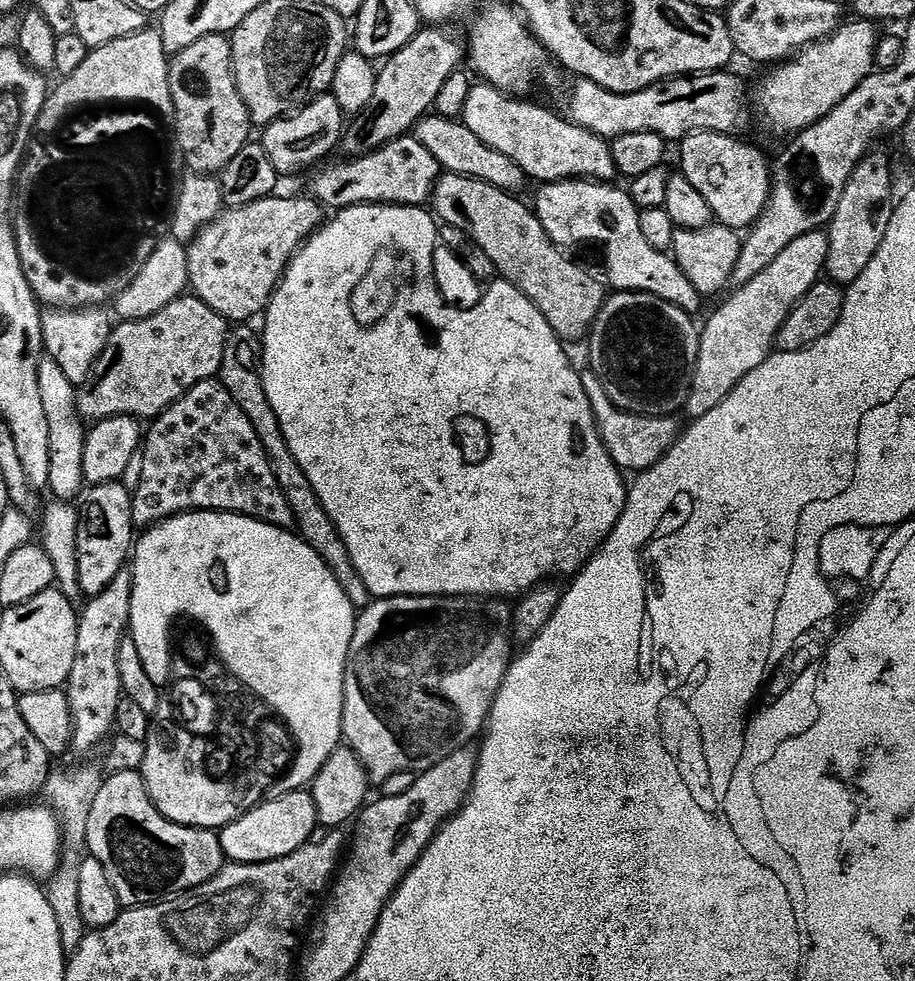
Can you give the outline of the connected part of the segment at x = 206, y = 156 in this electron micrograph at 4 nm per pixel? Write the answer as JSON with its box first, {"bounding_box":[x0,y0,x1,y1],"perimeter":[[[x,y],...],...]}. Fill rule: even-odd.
{"bounding_box":[168,35,254,174],"perimeter":[[[227,35],[198,38],[194,46],[186,46],[186,50],[175,53],[168,65],[170,74],[170,94],[174,102],[174,144],[184,155],[189,169],[199,170],[204,174],[219,174],[230,161],[238,155],[253,139],[254,125],[246,110],[246,102],[242,102],[242,94],[238,94],[236,75],[232,72],[232,42]]]}

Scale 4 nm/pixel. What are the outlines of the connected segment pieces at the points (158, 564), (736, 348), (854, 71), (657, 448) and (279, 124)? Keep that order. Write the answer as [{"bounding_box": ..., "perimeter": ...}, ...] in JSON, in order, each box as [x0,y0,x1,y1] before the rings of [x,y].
[{"bounding_box":[130,512,358,796],"perimeter":[[[184,512],[180,516],[172,516],[160,524],[154,524],[143,533],[144,536],[135,541],[134,555],[130,560],[130,571],[132,573],[132,601],[130,602],[130,639],[134,646],[138,646],[138,658],[142,658],[142,666],[150,677],[150,682],[158,686],[168,683],[168,664],[170,653],[168,648],[170,642],[164,641],[164,631],[168,629],[168,616],[172,612],[196,612],[203,620],[208,620],[208,628],[216,632],[216,640],[220,640],[220,648],[224,648],[222,656],[228,656],[228,664],[260,692],[260,696],[268,696],[284,716],[288,716],[288,724],[296,728],[296,736],[300,736],[300,764],[296,764],[296,772],[276,788],[276,796],[287,792],[298,792],[307,789],[312,780],[326,766],[330,754],[334,754],[342,744],[342,733],[344,730],[344,667],[348,661],[350,642],[354,638],[356,629],[356,617],[358,610],[346,598],[342,586],[336,580],[336,576],[324,563],[316,551],[303,540],[295,531],[278,526],[270,526],[261,520],[255,520],[249,516],[240,516],[236,512]]]},{"bounding_box":[682,231,827,421],"perimeter":[[[814,231],[795,238],[766,270],[737,287],[733,296],[709,318],[708,325],[703,325],[700,333],[696,371],[692,373],[692,386],[682,409],[689,421],[714,410],[714,406],[718,406],[718,402],[722,402],[722,398],[726,398],[750,370],[758,370],[758,366],[768,360],[780,328],[796,304],[812,287],[821,283],[827,263],[827,231]]]},{"bounding_box":[750,19,878,138],"perimeter":[[[853,19],[853,24],[841,23],[840,27],[824,40],[809,44],[795,58],[789,59],[783,66],[773,67],[756,84],[756,92],[751,93],[750,100],[754,105],[754,120],[760,123],[760,128],[768,136],[786,136],[792,138],[804,128],[818,122],[832,110],[856,86],[866,79],[873,71],[876,60],[876,41],[878,39],[877,25],[870,20]]]},{"bounding_box":[580,370,682,474],"perimeter":[[[591,370],[580,372],[580,381],[584,392],[588,395],[592,413],[596,419],[596,427],[600,429],[600,441],[606,446],[610,458],[621,470],[629,468],[632,474],[639,474],[646,468],[653,468],[660,459],[672,449],[682,432],[682,424],[671,416],[634,416],[630,412],[622,412],[616,408],[596,381]]]},{"bounding_box":[262,94,346,174],"perimeter":[[[330,94],[316,97],[305,108],[283,116],[263,129],[262,143],[266,150],[266,158],[274,162],[277,174],[284,172],[300,172],[303,168],[311,169],[319,165],[332,151],[337,151],[346,127],[346,113],[338,106],[338,102]]]}]

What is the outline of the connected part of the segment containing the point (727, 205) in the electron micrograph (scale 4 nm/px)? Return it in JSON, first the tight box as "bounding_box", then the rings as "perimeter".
{"bounding_box":[679,132,771,230],"perimeter":[[[691,132],[679,141],[679,171],[710,202],[713,217],[728,228],[748,230],[762,214],[771,194],[770,160],[732,134]]]}

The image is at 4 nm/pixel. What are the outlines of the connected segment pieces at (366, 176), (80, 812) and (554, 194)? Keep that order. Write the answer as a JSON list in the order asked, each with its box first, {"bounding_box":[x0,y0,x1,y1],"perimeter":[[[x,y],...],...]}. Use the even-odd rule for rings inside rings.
[{"bounding_box":[307,134,442,210],"perimeter":[[[412,134],[384,144],[365,156],[340,158],[337,164],[327,164],[317,167],[311,173],[312,181],[307,191],[311,199],[317,200],[328,210],[353,208],[359,204],[424,206],[431,201],[436,180],[442,175],[441,166],[434,154],[430,154],[430,150],[426,150],[426,146],[422,146],[422,142],[418,142]]]},{"bounding_box":[42,764,102,954],"perimeter":[[[84,764],[81,768],[60,768],[49,771],[48,780],[44,783],[42,793],[47,807],[52,809],[60,821],[62,833],[62,851],[60,865],[56,873],[46,881],[46,891],[50,910],[54,910],[54,918],[58,922],[58,930],[62,938],[65,953],[71,954],[78,950],[84,941],[86,929],[82,922],[82,912],[78,903],[78,870],[82,866],[88,846],[88,827],[90,826],[90,810],[94,810],[94,798],[98,798],[98,790],[102,783],[102,775],[92,764]]]},{"bounding_box":[534,180,702,314],"perimeter":[[[554,180],[539,185],[534,211],[542,230],[561,250],[572,250],[579,244],[597,244],[604,251],[607,283],[622,292],[645,292],[662,298],[683,312],[696,314],[702,303],[686,274],[668,252],[659,252],[642,235],[641,209],[623,187],[599,180]]]}]

